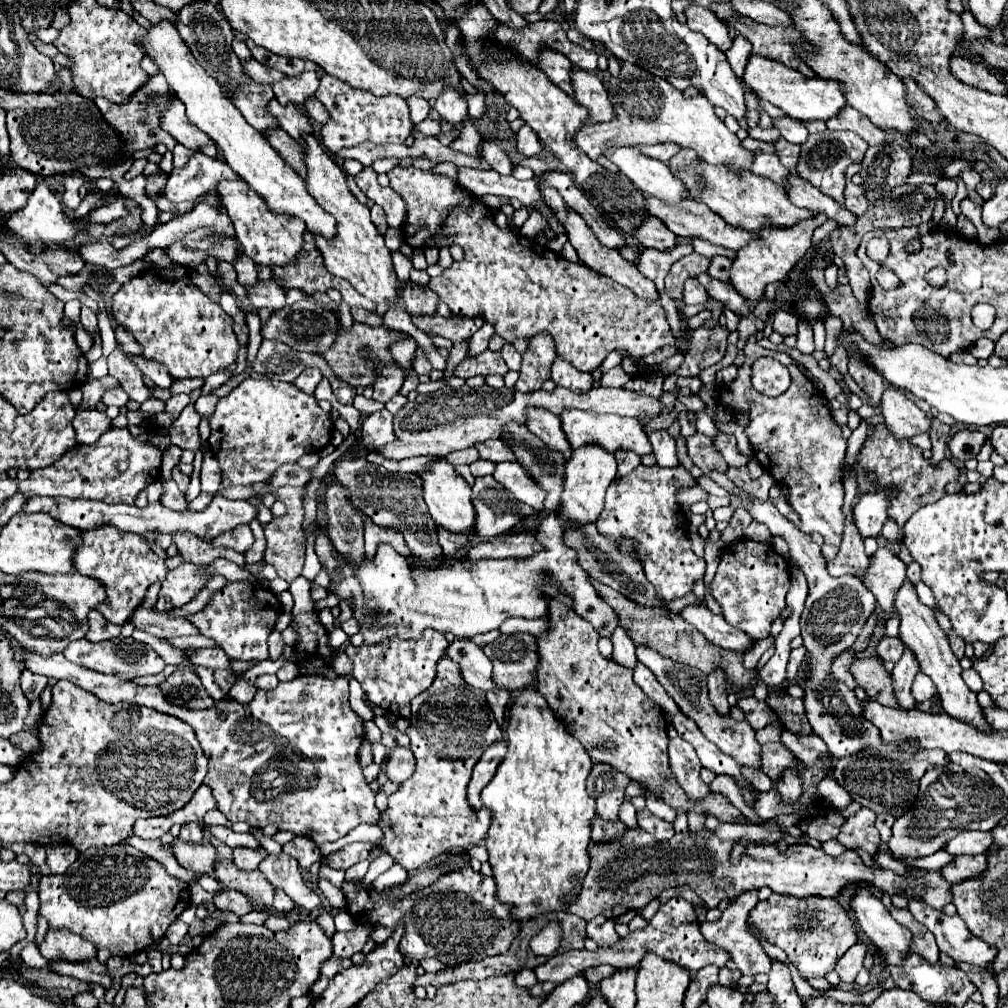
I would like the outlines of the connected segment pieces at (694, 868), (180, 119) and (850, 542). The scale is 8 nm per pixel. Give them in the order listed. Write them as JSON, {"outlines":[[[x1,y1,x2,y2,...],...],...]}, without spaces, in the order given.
{"outlines":[[[630,828,626,834,612,838,610,842,590,842,590,870,584,876,582,890,574,902,570,902,570,914,590,922,598,914,606,918,618,918,628,910,644,908,650,900,658,898,662,890,686,884,692,888,708,908,716,908,720,900,736,898,742,892,758,890,768,886,772,892,782,896,824,896,836,898,844,886,866,882,880,892,906,892,908,898,918,896,926,904,942,910,944,904,952,902,950,896,950,882,946,882,938,872,924,872,914,870,914,878,896,876,890,870,876,870,866,868,860,856,852,850,844,852,842,856,828,856,824,850,816,850,812,846,790,846,784,852,772,844,754,844,746,846,746,854,742,862,730,862,730,850,734,848,734,840,720,840,714,838,694,838,674,834,666,842,658,842,652,834,644,832,642,828]],[[170,94,170,102,168,102,166,110,162,112,160,126,166,132,170,132,186,148,196,150,200,146,214,144,202,130,198,130,194,124,190,124,190,120,186,118,186,112,184,112,182,102,174,94]],[[848,514,840,552,832,562,828,562,828,572,832,576,838,576,838,574,860,576,866,572,866,568,868,568,868,556,864,552,864,538,858,534,852,514]]]}

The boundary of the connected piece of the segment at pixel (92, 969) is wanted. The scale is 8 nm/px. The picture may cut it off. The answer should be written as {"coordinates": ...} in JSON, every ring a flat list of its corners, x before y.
{"coordinates":[[92,958,90,962,50,962,52,972,66,974,84,982,100,984,102,988,112,988,112,976,104,962,98,962,98,958]]}

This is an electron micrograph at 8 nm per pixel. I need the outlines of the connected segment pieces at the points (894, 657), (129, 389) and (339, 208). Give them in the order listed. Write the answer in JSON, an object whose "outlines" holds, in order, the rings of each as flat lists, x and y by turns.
{"outlines":[[[886,636,886,638,882,638,880,644,876,646,876,656,878,656,880,660,898,662,900,656,902,656,902,650,904,650,902,646,904,646,904,644,902,644,900,638,890,638,890,636]],[[118,346,110,356,108,356,108,374,114,376,122,390,136,402,144,402,150,398,148,388,142,382,142,374,140,370,130,362,130,356,122,350,122,346]],[[302,134,306,142,304,150,304,162,306,162,306,190,308,194,328,212,336,218,336,234,332,240,326,240,322,236,314,236,314,244,318,252,324,258,324,266,328,272,332,272,338,278,346,278,364,298,380,304,384,300,394,302,396,298,396,274,392,266,392,256,388,248,384,246,384,238,378,234,370,220,370,210,360,204,346,184,346,172,334,162,332,156,328,156,322,148,322,144,316,140,314,134]]]}

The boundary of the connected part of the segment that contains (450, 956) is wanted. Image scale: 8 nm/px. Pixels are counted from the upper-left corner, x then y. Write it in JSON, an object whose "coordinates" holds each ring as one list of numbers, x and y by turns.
{"coordinates":[[470,866,444,874,432,886,394,904,386,898,386,890,368,890,356,882,344,882,342,890,346,894,348,912,358,924,382,924,396,928,398,922,404,922,400,952,414,960,436,958,448,966,456,966,468,960,498,956,510,948,512,940,520,932,520,922,510,918,510,906,498,902,496,898,494,878,474,872]]}

